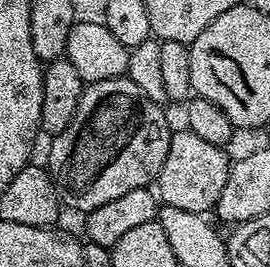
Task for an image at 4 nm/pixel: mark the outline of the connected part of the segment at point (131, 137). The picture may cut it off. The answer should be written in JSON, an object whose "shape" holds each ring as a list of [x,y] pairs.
{"shape":[[[126,75],[88,85],[80,96],[69,126],[51,138],[52,146],[48,149],[46,168],[52,174],[61,206],[68,208],[69,205],[80,215],[86,215],[130,191],[149,188],[162,171],[162,163],[166,163],[166,151],[170,151],[170,139],[174,132],[173,126],[168,126],[164,111],[161,105],[146,99],[146,95],[142,95],[142,91],[138,91]]]}

